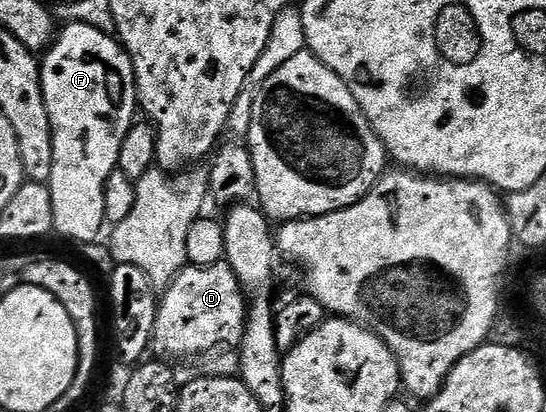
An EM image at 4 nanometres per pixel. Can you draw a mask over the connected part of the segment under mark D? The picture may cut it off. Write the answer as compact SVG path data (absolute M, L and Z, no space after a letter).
M227 261L213 265L188 265L159 298L150 349L160 359L196 357L211 349L219 350L231 346L228 345L231 341L232 344L239 343L244 338L247 319L246 294L238 283L238 275L234 275Z

